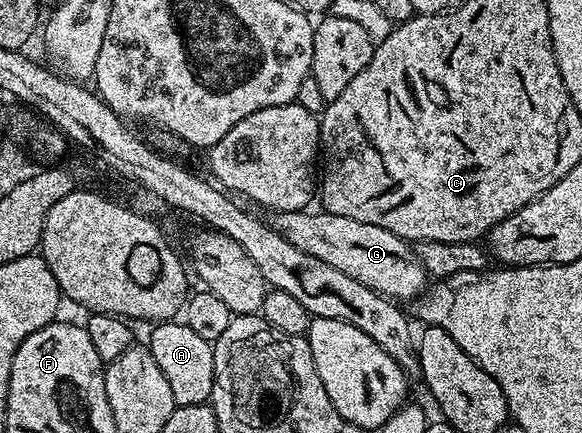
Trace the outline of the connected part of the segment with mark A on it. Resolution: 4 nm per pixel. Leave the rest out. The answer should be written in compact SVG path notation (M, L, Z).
M160 322L153 328L156 329L153 330L152 337L146 340L146 346L150 354L154 354L154 362L158 362L162 369L177 405L194 406L209 403L214 386L213 343L201 335L194 334L185 322Z

